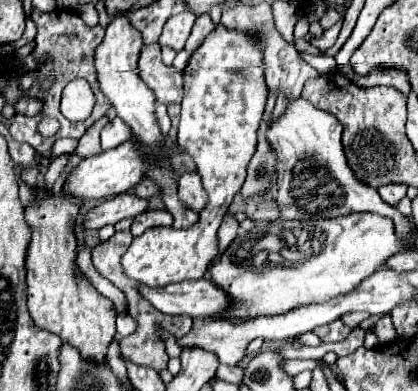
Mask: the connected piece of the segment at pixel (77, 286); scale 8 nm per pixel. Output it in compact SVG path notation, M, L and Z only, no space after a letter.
M37 190L37 204L25 210L25 222L31 230L31 244L27 250L27 288L29 288L29 314L33 322L47 332L57 334L65 344L77 348L83 360L105 364L107 348L115 336L115 306L109 298L101 296L89 278L75 274L77 240L73 222L79 204L61 192L47 194Z

